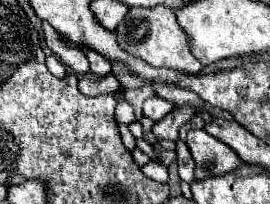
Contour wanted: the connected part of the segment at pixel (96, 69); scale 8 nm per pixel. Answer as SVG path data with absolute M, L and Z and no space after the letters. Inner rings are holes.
M75 45L75 47L79 47L79 49L87 55L87 59L89 59L89 63L91 63L91 75L93 75L93 77L101 79L101 77L105 77L105 75L111 73L111 61L109 61L107 57L103 57L101 53L97 53L97 51L93 51L93 49L87 49L87 47L83 47L83 45Z

